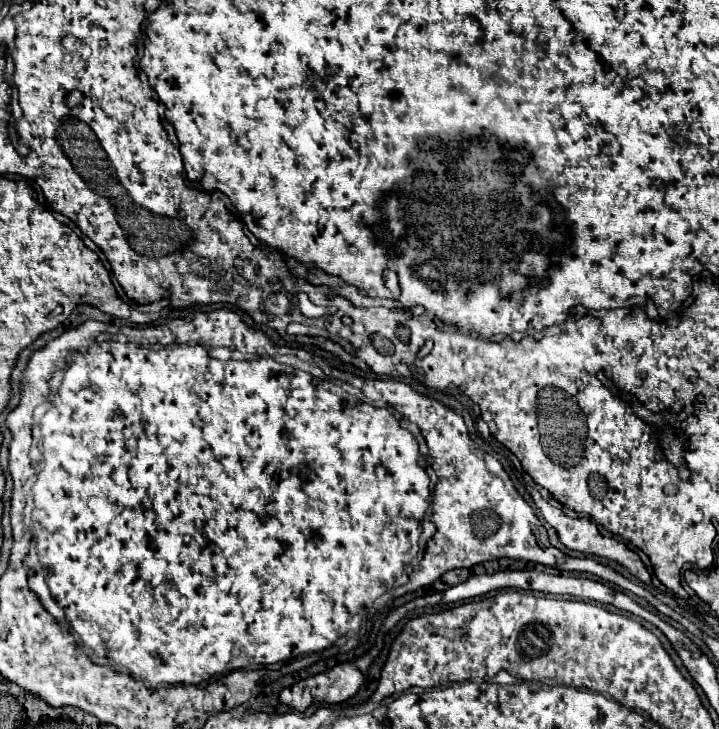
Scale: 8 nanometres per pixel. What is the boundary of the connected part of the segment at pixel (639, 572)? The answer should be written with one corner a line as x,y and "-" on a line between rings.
532,490
532,498
534,498
534,504
538,506
542,518
556,530
558,540
560,540
566,548
576,550
576,552
582,552
582,554
590,554
590,556
600,556
600,558
606,558
606,560
614,560
614,562
618,562
620,566
624,566
630,574
634,574
641,582
651,584
651,574
646,570
646,566
642,564
642,560
638,558
638,554
632,552
622,540
618,540
618,538
614,538
614,536
602,536
592,520
568,516
562,508
552,506
548,500
544,500
536,490

